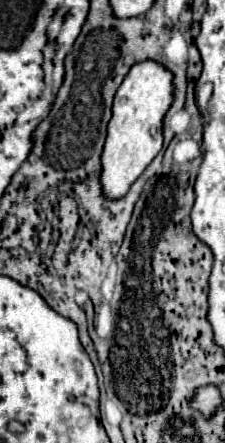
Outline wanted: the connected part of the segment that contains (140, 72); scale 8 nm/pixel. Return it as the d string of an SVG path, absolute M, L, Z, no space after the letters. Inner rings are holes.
M155 60L135 64L119 86L113 102L113 118L107 128L107 140L101 156L103 194L111 200L127 194L129 186L143 174L149 162L163 148L163 118L175 96L173 72Z

